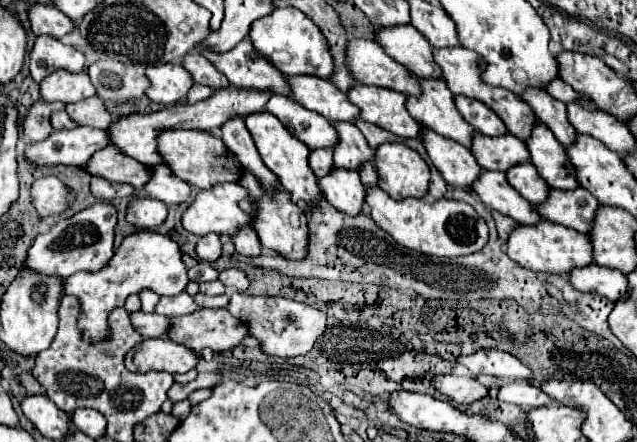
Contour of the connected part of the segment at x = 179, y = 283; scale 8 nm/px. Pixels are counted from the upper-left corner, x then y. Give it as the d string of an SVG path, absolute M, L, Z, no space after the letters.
M137 231L123 239L121 247L115 251L111 261L97 273L77 273L65 279L63 289L67 295L79 299L79 329L87 343L103 343L111 337L107 319L113 309L123 307L125 299L133 293L141 293L143 289L151 289L157 295L179 295L185 291L187 267L181 261L181 251L177 243L155 231Z

